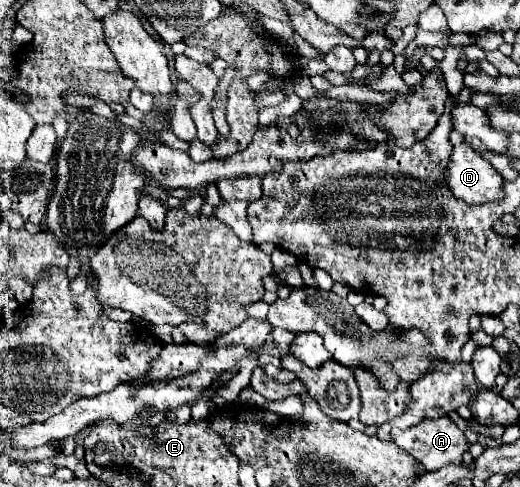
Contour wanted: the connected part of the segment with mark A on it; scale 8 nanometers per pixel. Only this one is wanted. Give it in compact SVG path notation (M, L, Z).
M443 415L439 419L423 419L421 423L401 431L401 429L393 429L393 441L403 447L407 453L411 453L417 461L421 461L427 471L431 469L439 469L445 467L449 463L453 465L461 465L463 463L463 451L469 449L469 443L463 435L463 431L455 425L455 421L449 415Z

